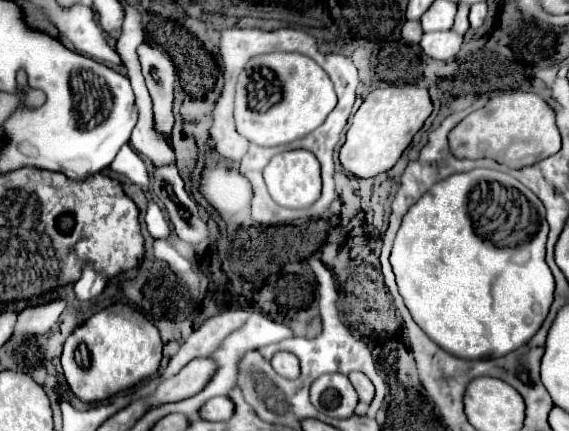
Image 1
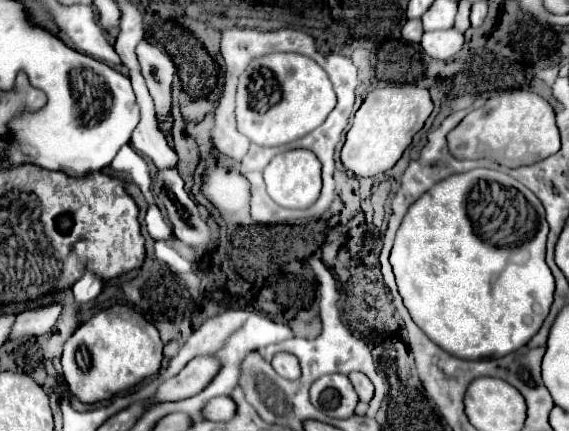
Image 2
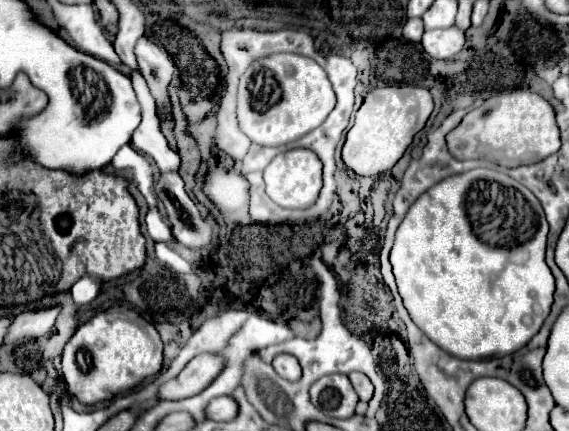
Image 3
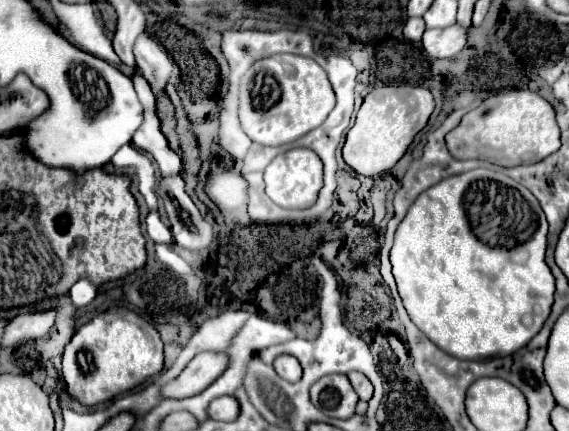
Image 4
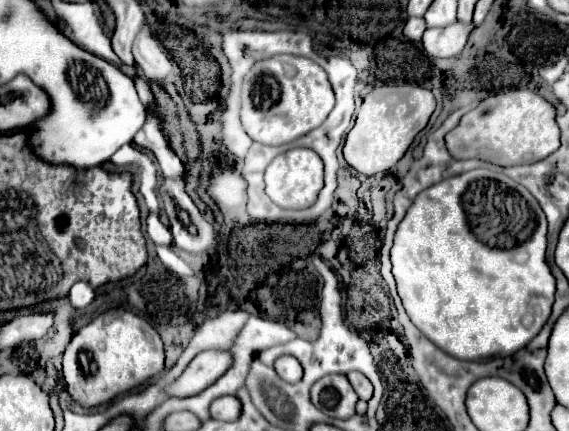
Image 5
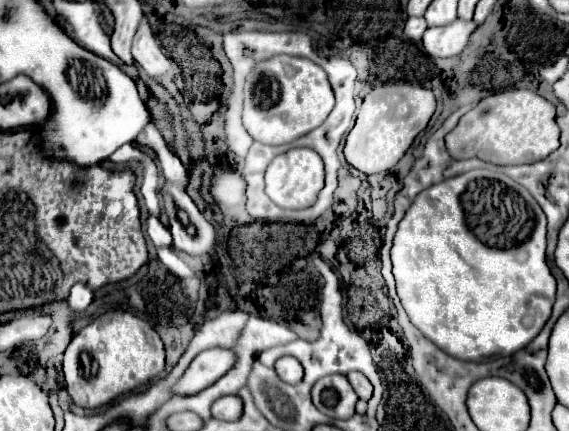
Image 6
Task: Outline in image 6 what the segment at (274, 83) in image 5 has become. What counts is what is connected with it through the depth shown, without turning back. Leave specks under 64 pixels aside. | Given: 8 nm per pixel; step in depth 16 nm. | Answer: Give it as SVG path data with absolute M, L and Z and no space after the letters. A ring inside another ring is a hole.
M272 56L256 64L244 80L242 124L262 144L280 146L318 128L334 108L334 92L326 72L312 60L300 56Z

